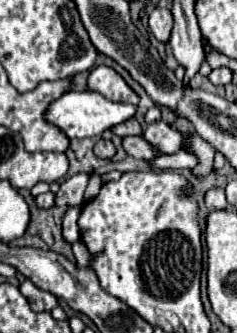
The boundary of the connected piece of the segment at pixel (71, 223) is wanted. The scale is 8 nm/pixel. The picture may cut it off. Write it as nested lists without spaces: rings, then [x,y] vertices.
[[[81,206],[70,207],[66,211],[66,215],[64,215],[64,225],[62,225],[64,231],[62,231],[62,235],[64,235],[64,239],[68,243],[74,243],[80,237],[80,233],[78,233],[78,217],[80,217],[81,208]]]

